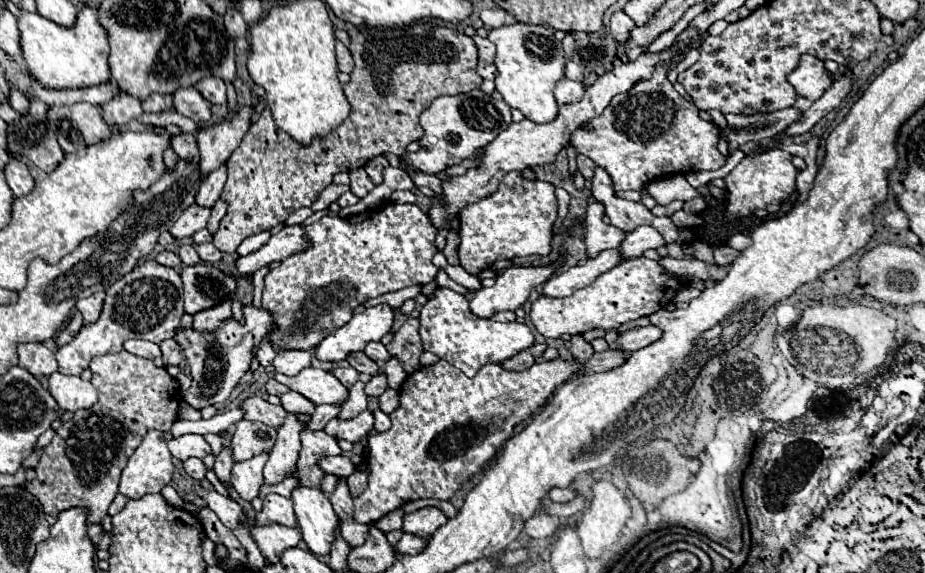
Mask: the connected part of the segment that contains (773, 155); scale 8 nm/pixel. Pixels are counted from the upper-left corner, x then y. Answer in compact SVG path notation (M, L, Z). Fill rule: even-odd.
M771 148L759 154L745 154L745 158L723 178L727 186L727 210L725 220L751 216L759 208L769 204L781 204L795 192L797 168L791 164L791 154L783 148Z

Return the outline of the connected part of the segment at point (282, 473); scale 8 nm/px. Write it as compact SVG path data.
M289 414L285 424L279 428L277 442L275 442L273 450L269 452L269 460L263 468L265 484L273 486L273 484L279 484L281 480L293 476L295 462L297 462L299 450L301 450L301 442L299 442L301 428L303 428L303 424L297 420L297 414Z

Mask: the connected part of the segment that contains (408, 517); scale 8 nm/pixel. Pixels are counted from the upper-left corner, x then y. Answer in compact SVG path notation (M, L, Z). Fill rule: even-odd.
M425 506L413 514L405 514L403 518L403 532L411 532L423 538L429 538L439 526L447 522L447 516L435 508L435 506Z

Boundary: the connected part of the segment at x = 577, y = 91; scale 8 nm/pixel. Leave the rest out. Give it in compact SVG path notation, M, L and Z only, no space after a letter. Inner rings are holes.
M561 78L557 84L555 84L555 90L553 90L555 98L557 98L557 104L571 104L571 102L579 102L585 94L585 86L583 82L573 82L569 78Z

